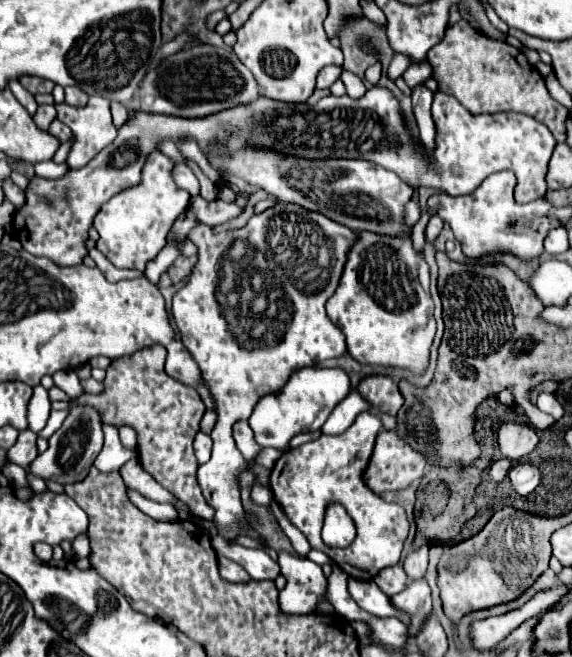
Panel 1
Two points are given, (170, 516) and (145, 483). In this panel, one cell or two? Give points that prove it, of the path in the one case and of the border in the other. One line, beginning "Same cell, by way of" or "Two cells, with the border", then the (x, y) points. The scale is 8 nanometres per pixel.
Two cells, with the border (129, 489), (141, 493), (141, 495), (144, 496), (144, 498), (149, 498), (154, 502), (170, 503), (175, 505), (176, 507)

